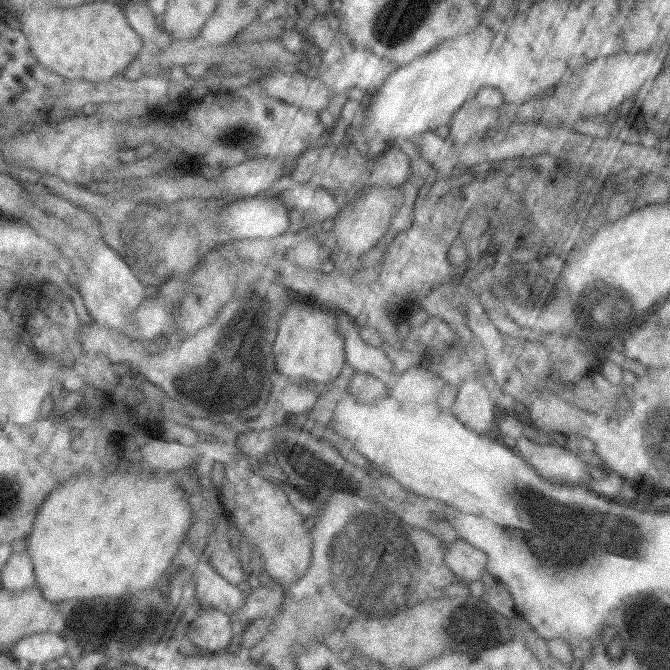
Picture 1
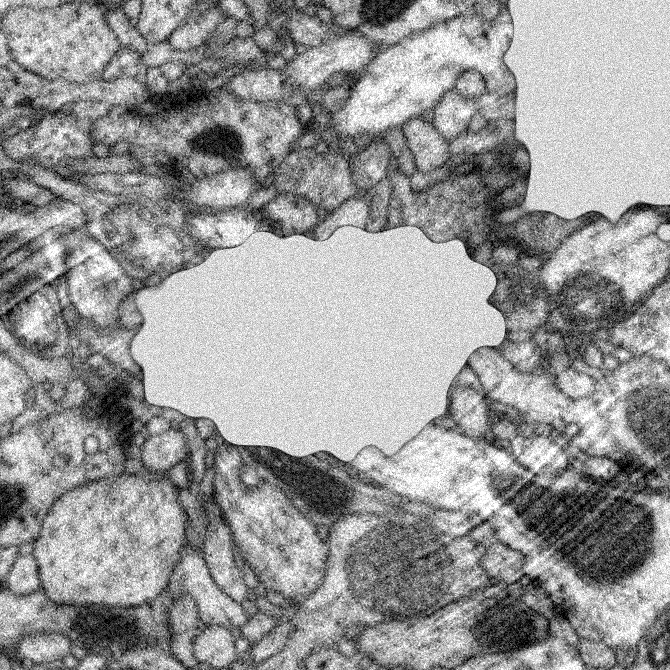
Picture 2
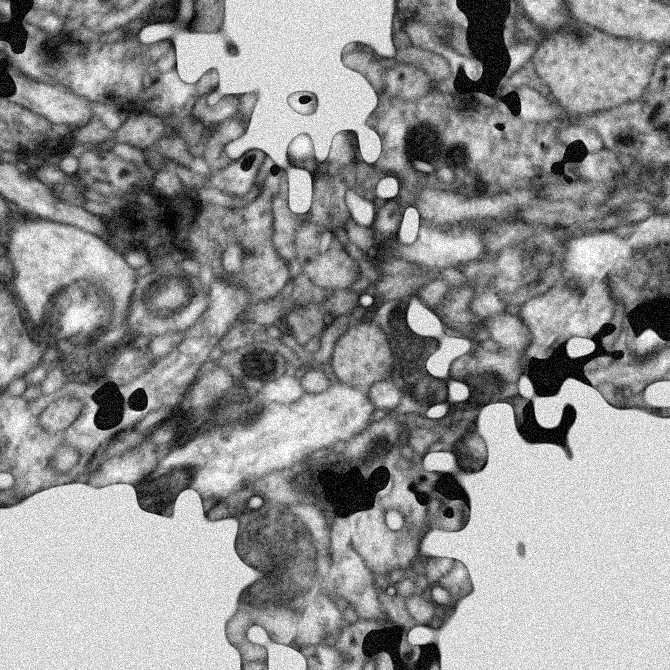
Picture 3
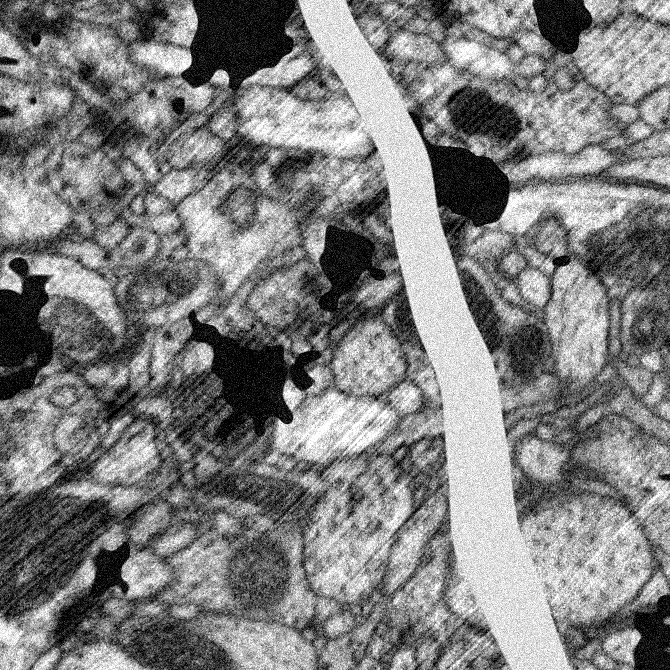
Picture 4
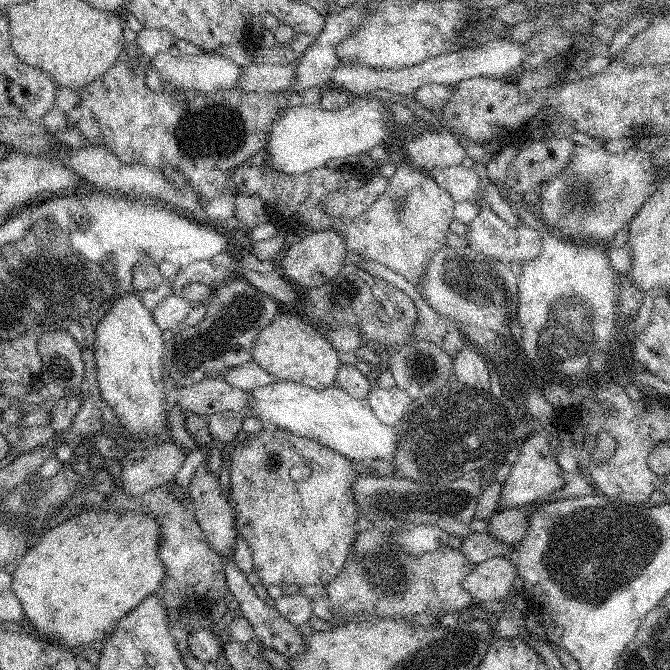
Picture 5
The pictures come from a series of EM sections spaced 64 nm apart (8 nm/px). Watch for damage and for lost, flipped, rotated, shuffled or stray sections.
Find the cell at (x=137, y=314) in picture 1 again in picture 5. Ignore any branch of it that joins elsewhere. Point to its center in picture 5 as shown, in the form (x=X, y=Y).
(x=171, y=312)

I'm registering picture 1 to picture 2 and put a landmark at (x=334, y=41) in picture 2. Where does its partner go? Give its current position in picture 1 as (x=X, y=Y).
(x=351, y=55)

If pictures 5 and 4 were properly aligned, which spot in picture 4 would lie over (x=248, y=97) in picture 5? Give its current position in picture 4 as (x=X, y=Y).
(x=445, y=72)

